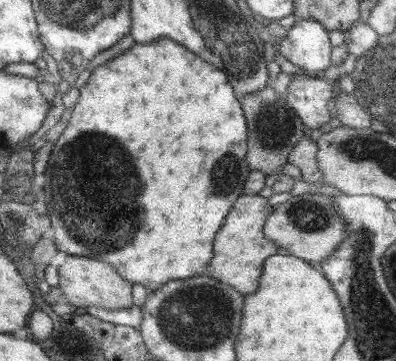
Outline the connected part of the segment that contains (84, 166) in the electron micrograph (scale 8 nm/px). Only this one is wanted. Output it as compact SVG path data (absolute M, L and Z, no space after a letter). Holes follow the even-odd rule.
M158 38L150 43L134 43L132 47L122 51L120 55L104 61L102 65L95 67L89 73L86 82L79 88L77 102L71 111L70 119L67 121L62 134L54 143L50 157L48 158L44 172L44 186L39 191L46 206L45 217L52 227L52 240L57 251L66 253L66 256L86 256L89 259L103 263L110 263L116 273L128 283L138 283L149 291L162 287L166 281L172 279L186 279L198 275L202 269L207 269L212 259L212 243L214 236L223 225L223 219L230 210L232 203L239 196L242 196L241 186L248 173L246 166L246 122L243 111L237 96L234 95L232 87L226 79L226 73L214 69L208 63L202 63L196 55L186 51L180 44L174 43L171 39ZM216 171L226 173L226 177L214 175ZM106 231L132 231L126 233L126 237L118 237L116 233Z

